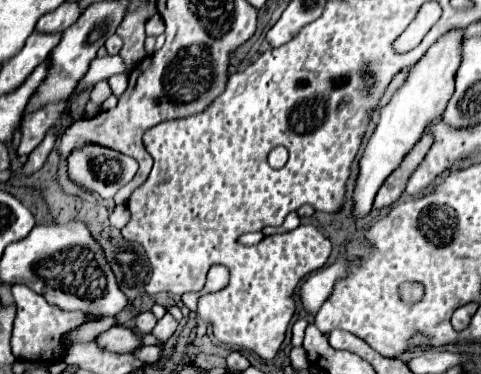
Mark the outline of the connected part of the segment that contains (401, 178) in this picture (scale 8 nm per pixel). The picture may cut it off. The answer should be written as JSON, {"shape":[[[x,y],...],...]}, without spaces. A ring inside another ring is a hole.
{"shape":[[[426,132],[426,134],[422,136],[420,144],[416,144],[416,148],[404,158],[404,162],[386,178],[386,182],[382,184],[382,188],[380,188],[378,194],[376,194],[374,208],[382,210],[382,208],[394,204],[394,202],[400,198],[400,194],[404,192],[404,188],[406,188],[406,184],[408,184],[408,180],[410,180],[410,174],[420,166],[420,162],[422,162],[424,156],[428,154],[430,146],[432,146],[432,134]]]}

